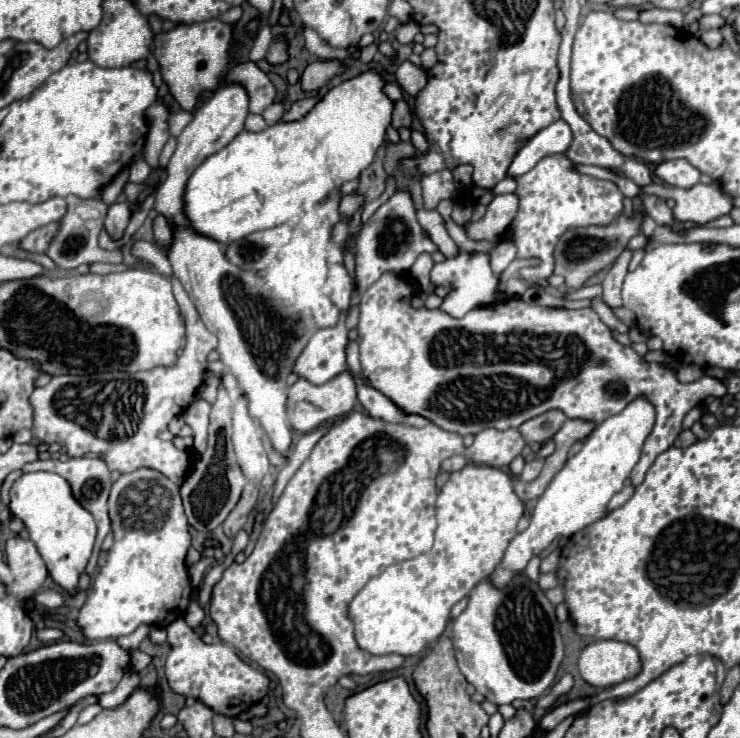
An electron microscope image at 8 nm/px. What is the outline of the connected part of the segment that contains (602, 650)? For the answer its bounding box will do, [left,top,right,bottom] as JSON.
[578,639,640,689]

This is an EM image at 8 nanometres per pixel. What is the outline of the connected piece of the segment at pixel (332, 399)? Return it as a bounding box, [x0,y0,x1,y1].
[286,366,356,433]

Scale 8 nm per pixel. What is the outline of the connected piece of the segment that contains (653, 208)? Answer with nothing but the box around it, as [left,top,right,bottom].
[642,195,674,225]

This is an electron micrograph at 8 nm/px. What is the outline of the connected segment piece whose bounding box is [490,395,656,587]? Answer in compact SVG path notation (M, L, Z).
M640 395L640 399L628 403L624 411L608 417L604 423L594 427L594 431L584 439L584 447L580 449L580 453L568 459L564 469L556 473L544 495L538 499L530 519L530 527L510 541L502 561L490 575L496 587L506 587L516 575L524 573L528 561L534 555L542 553L558 535L570 537L604 515L608 501L624 487L624 481L630 477L632 467L638 463L644 439L652 433L654 421L656 409L652 407L652 403L648 403L648 399L644 399L644 395Z

